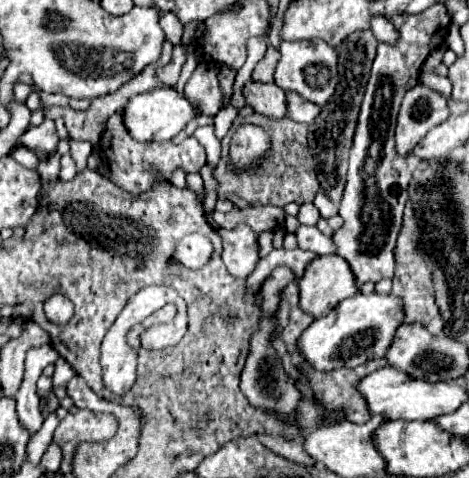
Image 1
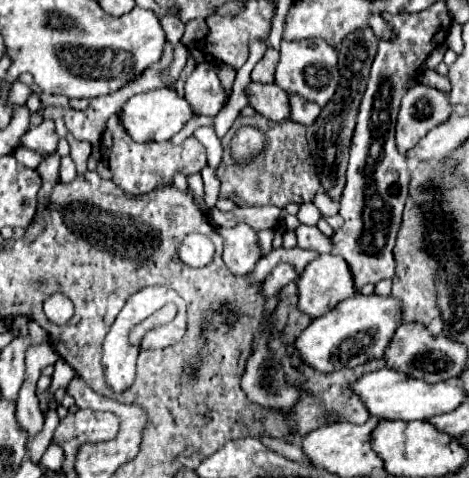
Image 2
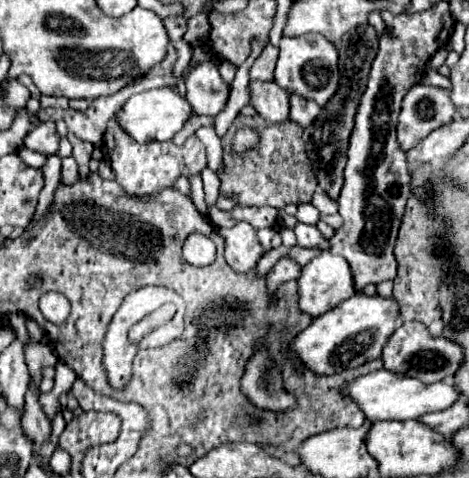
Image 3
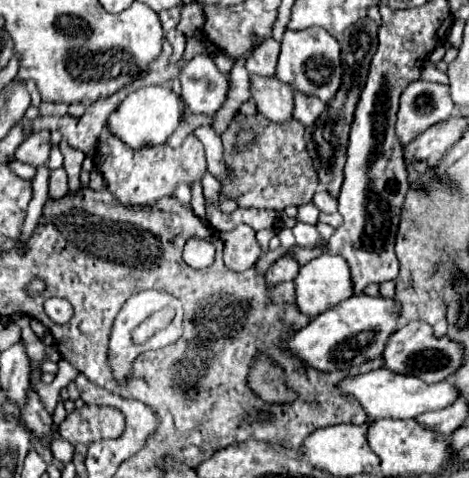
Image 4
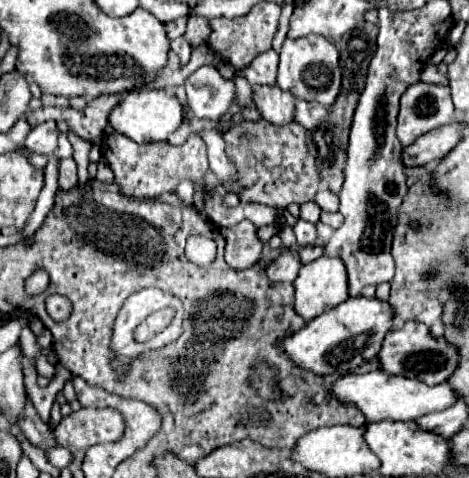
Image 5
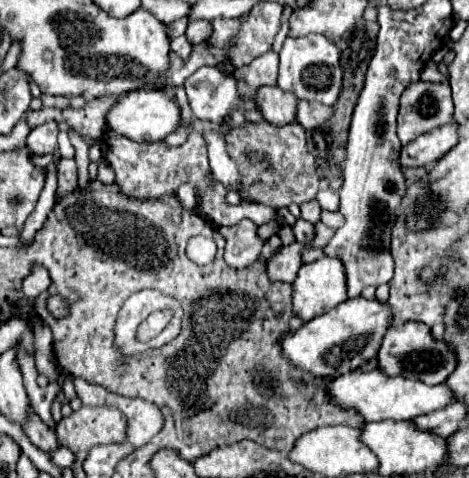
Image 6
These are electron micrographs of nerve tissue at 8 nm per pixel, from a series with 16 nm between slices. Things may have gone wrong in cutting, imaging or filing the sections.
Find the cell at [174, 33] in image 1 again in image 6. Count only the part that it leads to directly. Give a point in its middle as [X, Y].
[179, 27]

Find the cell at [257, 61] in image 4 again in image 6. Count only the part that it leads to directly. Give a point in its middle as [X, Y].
[263, 71]

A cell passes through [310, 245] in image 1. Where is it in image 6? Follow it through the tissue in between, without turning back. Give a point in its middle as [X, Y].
[305, 231]

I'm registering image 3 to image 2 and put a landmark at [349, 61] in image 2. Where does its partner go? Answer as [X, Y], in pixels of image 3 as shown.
[349, 60]

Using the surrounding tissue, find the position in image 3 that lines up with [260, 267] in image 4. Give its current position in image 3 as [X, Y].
[262, 265]

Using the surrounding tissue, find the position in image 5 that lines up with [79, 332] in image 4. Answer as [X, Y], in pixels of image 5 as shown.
[78, 332]

